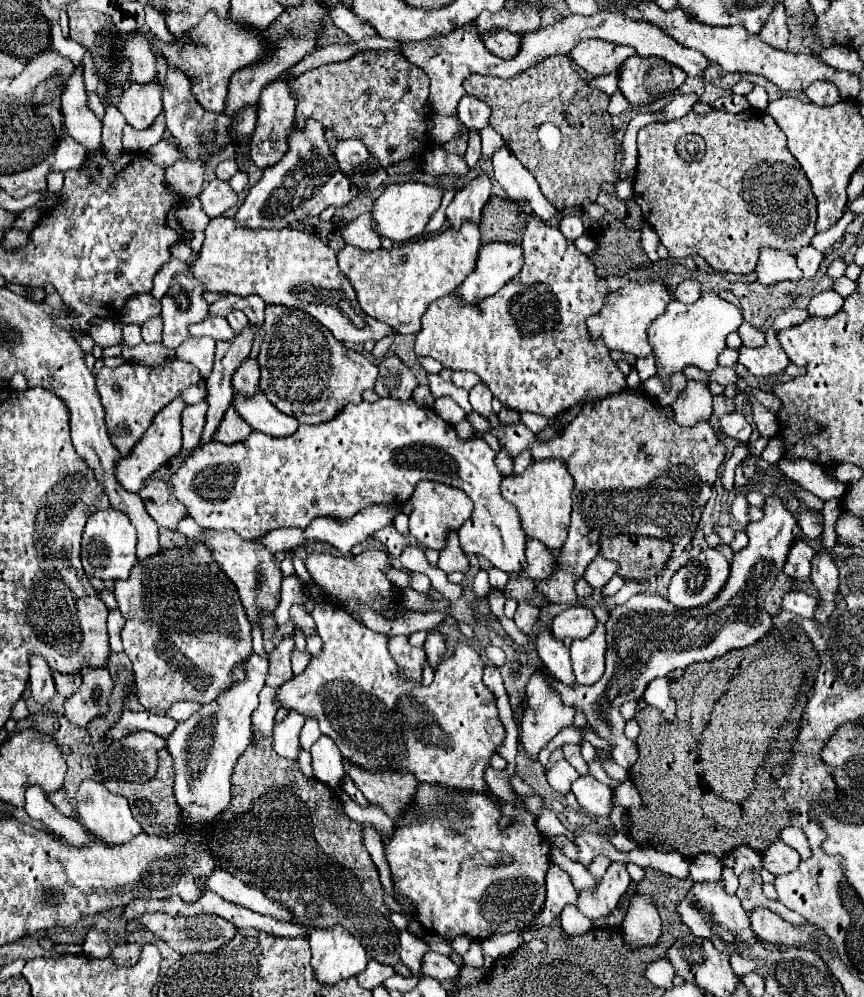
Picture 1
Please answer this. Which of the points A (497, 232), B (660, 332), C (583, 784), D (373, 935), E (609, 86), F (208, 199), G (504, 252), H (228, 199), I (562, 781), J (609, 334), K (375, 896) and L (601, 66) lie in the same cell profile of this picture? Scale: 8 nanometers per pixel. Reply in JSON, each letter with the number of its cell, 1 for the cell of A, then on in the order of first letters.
{"A":1,"B":2,"C":3,"D":4,"E":5,"F":6,"G":7,"H":6,"I":8,"J":9,"K":4,"L":10}

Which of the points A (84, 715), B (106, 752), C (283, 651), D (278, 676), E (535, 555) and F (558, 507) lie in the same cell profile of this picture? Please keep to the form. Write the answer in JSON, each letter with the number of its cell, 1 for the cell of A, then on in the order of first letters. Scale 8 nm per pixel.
{"A":1,"B":2,"C":3,"D":3,"E":4,"F":5}

